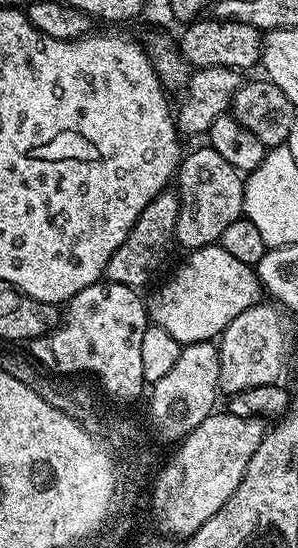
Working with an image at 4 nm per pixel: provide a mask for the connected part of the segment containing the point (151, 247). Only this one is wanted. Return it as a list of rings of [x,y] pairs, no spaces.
[[[164,190],[150,205],[140,214],[140,218],[136,218],[136,222],[132,226],[132,230],[128,234],[128,238],[124,238],[124,242],[119,248],[110,255],[110,261],[106,264],[104,273],[105,279],[112,284],[123,284],[129,288],[141,289],[141,284],[146,284],[154,276],[154,271],[161,266],[166,260],[166,255],[170,252],[170,247],[175,247],[176,241],[176,214],[178,213],[178,194],[174,190]]]

